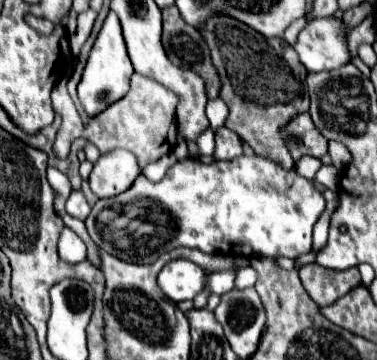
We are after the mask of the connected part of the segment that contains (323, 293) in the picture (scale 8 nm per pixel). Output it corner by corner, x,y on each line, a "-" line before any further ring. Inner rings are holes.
316,262
300,268
300,280
308,296
318,304
326,306
336,302
340,296
348,294
356,284
360,284
358,268
348,270
328,270

